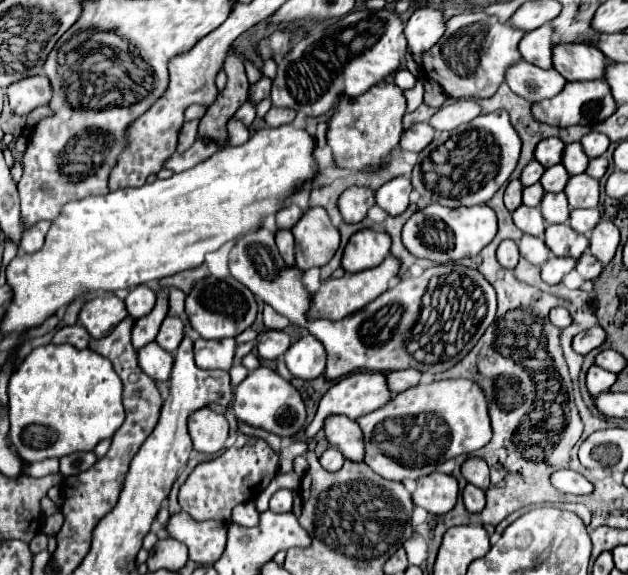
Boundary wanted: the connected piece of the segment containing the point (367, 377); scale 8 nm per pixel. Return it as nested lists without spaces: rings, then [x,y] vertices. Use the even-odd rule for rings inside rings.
[[[354,373],[354,375],[348,375],[346,379],[334,383],[328,389],[328,393],[322,397],[318,413],[312,421],[312,425],[308,427],[306,435],[308,435],[308,439],[312,439],[320,431],[326,417],[330,417],[330,415],[344,415],[348,419],[358,419],[362,415],[368,415],[368,413],[384,407],[390,399],[392,399],[392,393],[388,389],[388,381],[386,381],[384,373]]]

